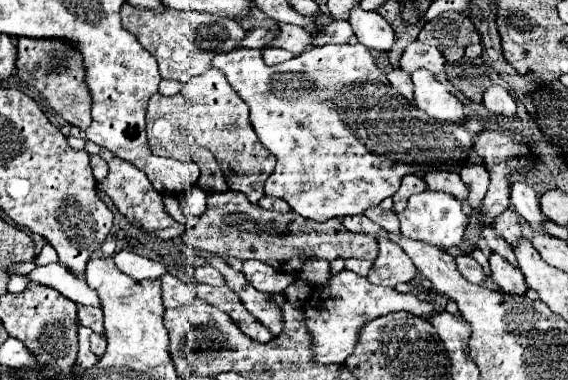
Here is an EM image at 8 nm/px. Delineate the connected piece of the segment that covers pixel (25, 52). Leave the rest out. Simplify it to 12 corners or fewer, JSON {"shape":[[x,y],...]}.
{"shape":[[18,37],[18,77],[86,131],[82,53],[66,39]]}

